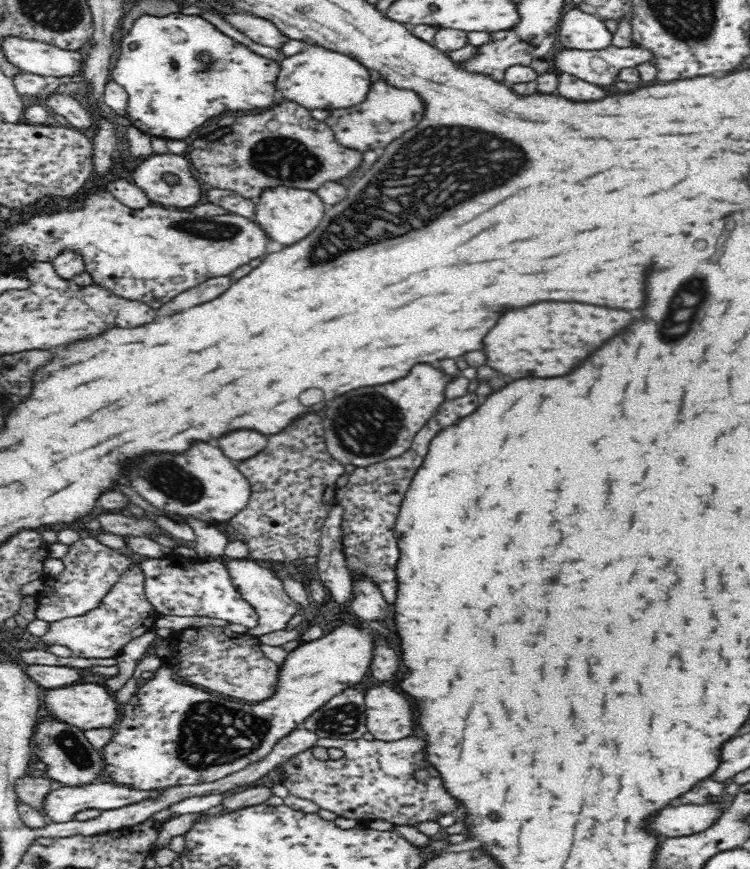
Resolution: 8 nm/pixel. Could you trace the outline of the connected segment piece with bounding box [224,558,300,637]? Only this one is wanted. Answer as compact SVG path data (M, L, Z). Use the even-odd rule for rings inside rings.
M250 558L230 559L229 562L224 561L224 564L240 596L252 605L258 615L258 624L251 628L249 633L258 637L262 634L276 632L276 630L286 630L288 621L295 616L300 604L288 596L284 590L283 582L268 568L258 565L256 561Z

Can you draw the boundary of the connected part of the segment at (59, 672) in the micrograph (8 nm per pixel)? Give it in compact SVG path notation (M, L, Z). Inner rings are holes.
M24 664L26 675L44 689L68 687L81 682L78 670L67 666Z

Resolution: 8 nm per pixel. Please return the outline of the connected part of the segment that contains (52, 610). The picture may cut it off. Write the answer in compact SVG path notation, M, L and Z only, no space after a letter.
M86 537L72 544L62 560L65 570L56 577L46 578L45 590L35 596L38 601L37 618L50 623L63 618L82 616L98 608L110 588L120 580L126 570L132 568L133 563L136 563L136 558L107 547L94 537Z

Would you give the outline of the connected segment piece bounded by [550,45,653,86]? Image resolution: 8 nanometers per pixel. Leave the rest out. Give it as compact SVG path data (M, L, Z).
M561 47L551 54L560 72L578 76L590 84L608 86L616 80L616 72L652 60L653 54L640 47L616 47L600 51L583 51Z

